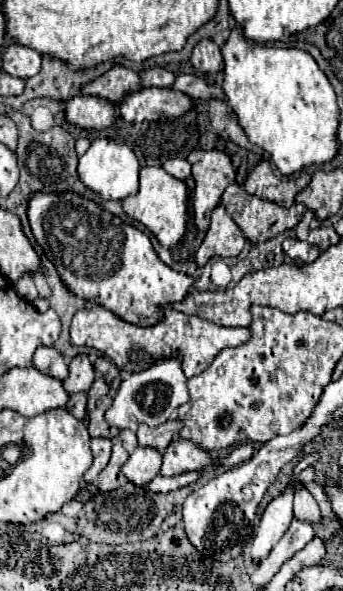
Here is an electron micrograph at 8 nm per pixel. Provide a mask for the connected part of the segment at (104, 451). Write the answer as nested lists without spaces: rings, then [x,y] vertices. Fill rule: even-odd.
[[[93,438],[91,440],[91,452],[93,452],[93,464],[91,468],[85,472],[85,482],[91,482],[95,484],[97,482],[97,476],[99,472],[107,466],[109,462],[109,456],[111,456],[111,440],[109,438]]]

